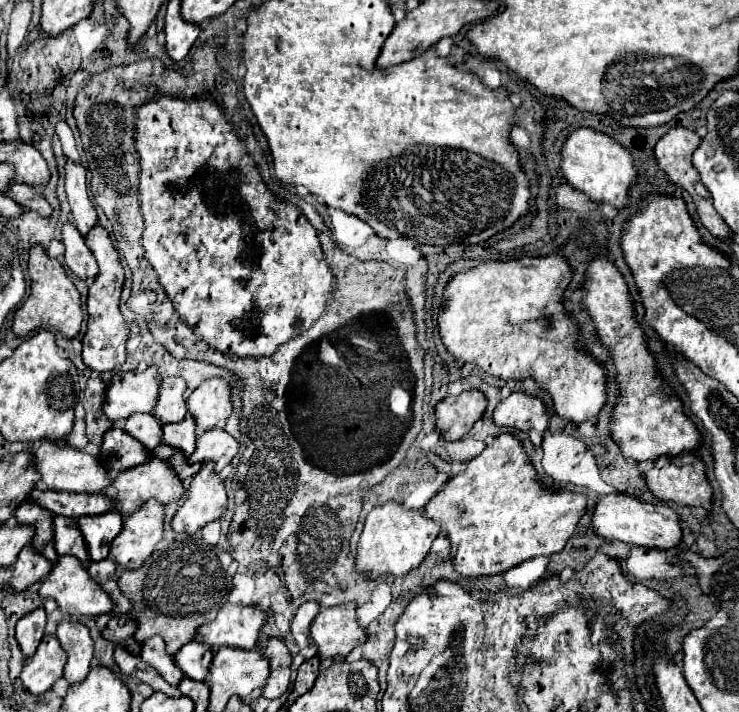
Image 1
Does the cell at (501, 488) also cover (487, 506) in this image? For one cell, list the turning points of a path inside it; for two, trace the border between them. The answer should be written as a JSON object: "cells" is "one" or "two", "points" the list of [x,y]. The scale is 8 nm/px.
{"cells":"one","points":[[491,507]]}

